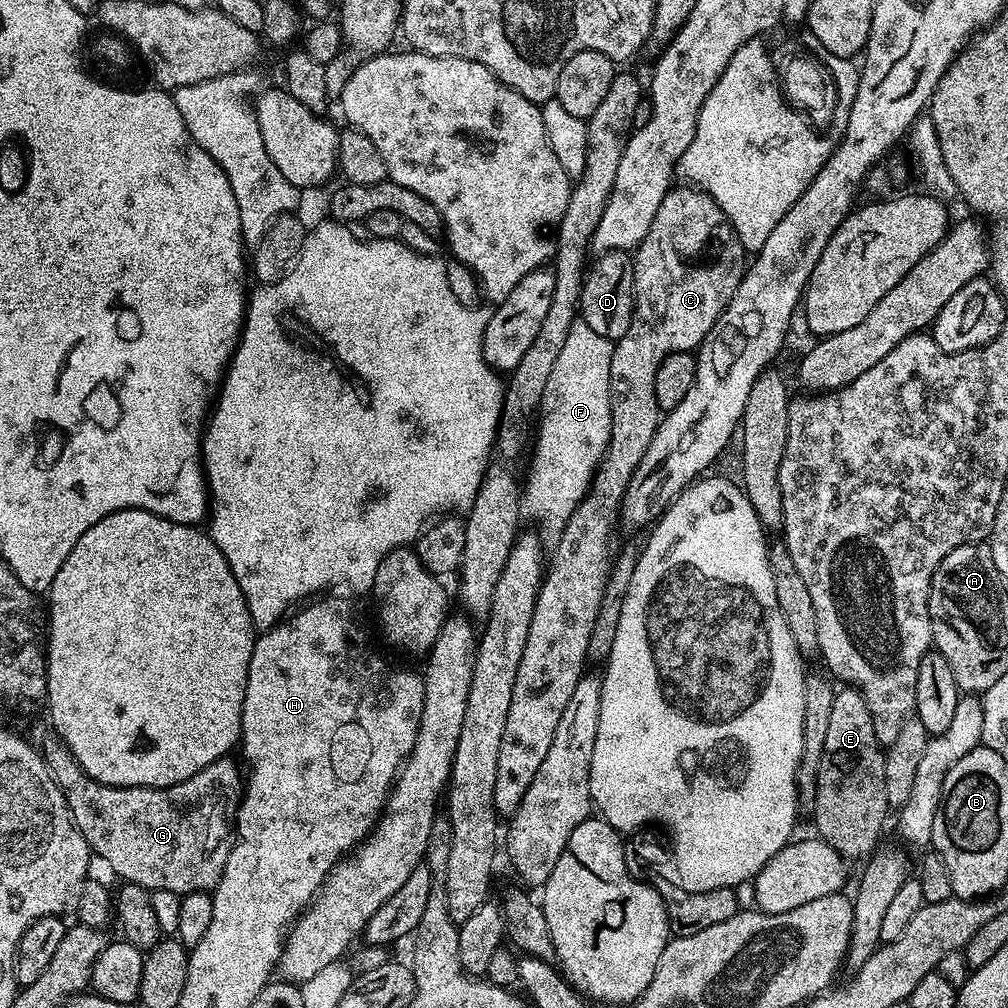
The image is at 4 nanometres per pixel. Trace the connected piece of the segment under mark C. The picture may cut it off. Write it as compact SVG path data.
M673 186L668 189L666 198L662 198L662 206L658 206L658 214L654 214L654 222L650 226L650 230L646 232L646 238L642 238L640 245L634 249L632 321L626 330L626 334L622 334L622 338L615 341L612 349L612 357L610 358L610 386L612 387L610 442L608 443L606 454L600 459L600 464L596 467L596 477L592 480L591 486L588 487L588 493L585 494L582 503L574 510L574 514L570 516L570 522L564 527L563 533L560 535L559 543L554 546L554 552L556 552L556 554L553 558L551 555L550 571L545 575L541 583L540 593L534 606L534 614L530 618L530 630L526 634L526 650L522 650L522 662L518 662L518 678L514 678L514 694L510 702L510 714L506 714L506 726L502 730L502 746L498 750L498 778L494 778L494 802L496 803L497 813L504 818L510 818L515 814L518 806L522 802L522 798L526 794L526 790L530 790L530 782L534 782L534 774L538 774L538 766L542 766L542 762L546 759L546 753L550 750L550 742L554 742L554 730L558 730L558 722L566 710L566 702L570 702L570 694L574 694L574 686L578 686L581 676L585 675L586 668L584 668L584 664L587 665L589 663L588 647L590 646L590 634L594 631L594 618L598 618L598 610L602 606L606 582L608 581L609 574L612 572L614 563L612 535L615 534L616 528L618 529L620 505L624 502L626 486L630 482L630 478L634 474L638 462L642 462L642 454L646 454L646 446L650 446L650 442L654 438L654 434L658 430L662 419L662 413L658 406L658 398L654 398L654 374L658 374L658 366L662 366L662 362L670 354L674 354L675 352L692 352L693 350L699 349L706 338L706 334L710 334L714 322L718 322L718 318L726 310L728 303L734 298L734 294L738 290L738 286L742 282L746 271L746 253L742 242L738 238L734 226L718 206L718 202L714 202L714 198L710 198L706 192L701 192L700 189L695 186L683 187L684 188Z

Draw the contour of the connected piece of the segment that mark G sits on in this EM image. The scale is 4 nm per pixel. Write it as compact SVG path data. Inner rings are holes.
M52 738L42 748L42 755L44 765L50 770L54 782L64 791L64 800L68 803L76 829L82 834L82 838L86 838L89 849L95 855L97 852L121 876L121 881L141 884L152 892L170 890L181 897L189 896L191 892L215 889L226 866L228 851L232 848L236 811L240 808L240 798L244 794L244 780L239 763L236 765L232 758L215 760L210 762L210 766L198 770L194 778L169 788L119 788L100 784L90 778L58 738Z

